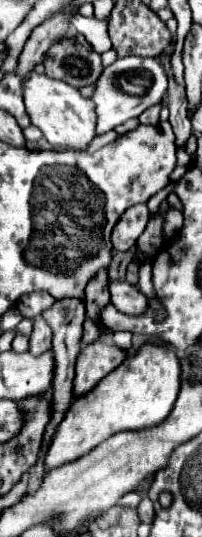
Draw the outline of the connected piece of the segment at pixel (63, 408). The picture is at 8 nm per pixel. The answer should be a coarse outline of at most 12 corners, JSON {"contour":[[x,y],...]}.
{"contour":[[60,298],[42,314],[54,330],[52,420],[44,446],[68,412],[86,306]]}

